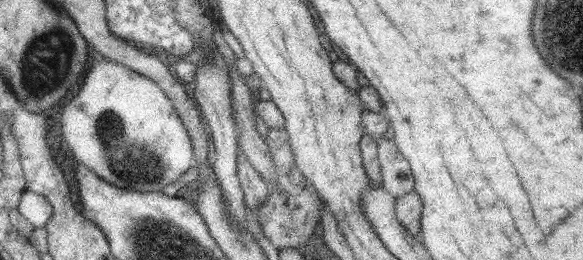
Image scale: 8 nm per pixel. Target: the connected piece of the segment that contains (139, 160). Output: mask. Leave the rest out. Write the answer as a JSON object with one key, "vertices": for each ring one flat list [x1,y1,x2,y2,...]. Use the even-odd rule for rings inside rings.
{"vertices":[[96,57,78,93,62,108,61,135,76,162,118,188,161,191,194,166,188,133,163,90,122,64]]}

